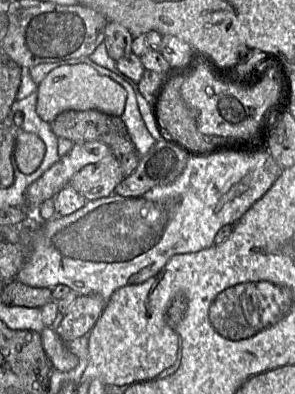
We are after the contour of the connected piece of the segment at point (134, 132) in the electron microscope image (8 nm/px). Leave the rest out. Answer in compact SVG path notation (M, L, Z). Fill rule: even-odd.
M121 78L120 81L114 81L120 84L127 92L125 108L120 117L127 127L128 136L135 145L137 154L139 157L143 157L157 140L151 136L145 126L133 88Z

